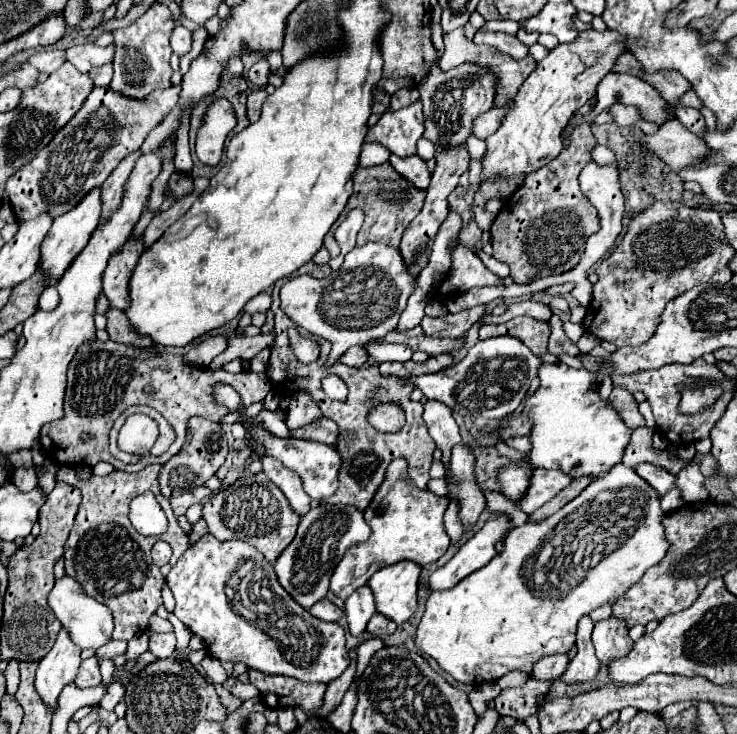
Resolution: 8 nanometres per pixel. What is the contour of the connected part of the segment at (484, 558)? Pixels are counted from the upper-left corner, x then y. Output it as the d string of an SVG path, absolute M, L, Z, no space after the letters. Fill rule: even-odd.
M492 517L474 537L470 537L458 553L442 567L438 567L428 579L428 591L446 591L456 587L464 577L480 567L488 565L490 559L496 555L496 541L504 539L508 531L506 517Z

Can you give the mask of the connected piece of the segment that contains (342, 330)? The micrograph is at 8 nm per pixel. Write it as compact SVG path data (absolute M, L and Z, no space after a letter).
M368 243L352 249L342 267L326 279L314 279L310 275L288 279L280 289L280 307L300 329L332 343L332 355L326 363L334 365L346 349L390 333L398 325L400 313L414 289L416 277L408 273L400 251L386 243Z

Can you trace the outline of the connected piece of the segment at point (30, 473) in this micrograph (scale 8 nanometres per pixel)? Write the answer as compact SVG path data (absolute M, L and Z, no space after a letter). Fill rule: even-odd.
M19 469L14 470L11 481L23 492L32 490L37 484L38 479L34 469Z

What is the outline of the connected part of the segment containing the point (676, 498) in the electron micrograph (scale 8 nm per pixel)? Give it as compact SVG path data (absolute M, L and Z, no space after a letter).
M674 487L672 491L668 491L668 495L664 495L662 497L662 511L666 513L666 511L674 511L676 507L680 507L680 505L684 505L684 501L680 499L680 491Z

